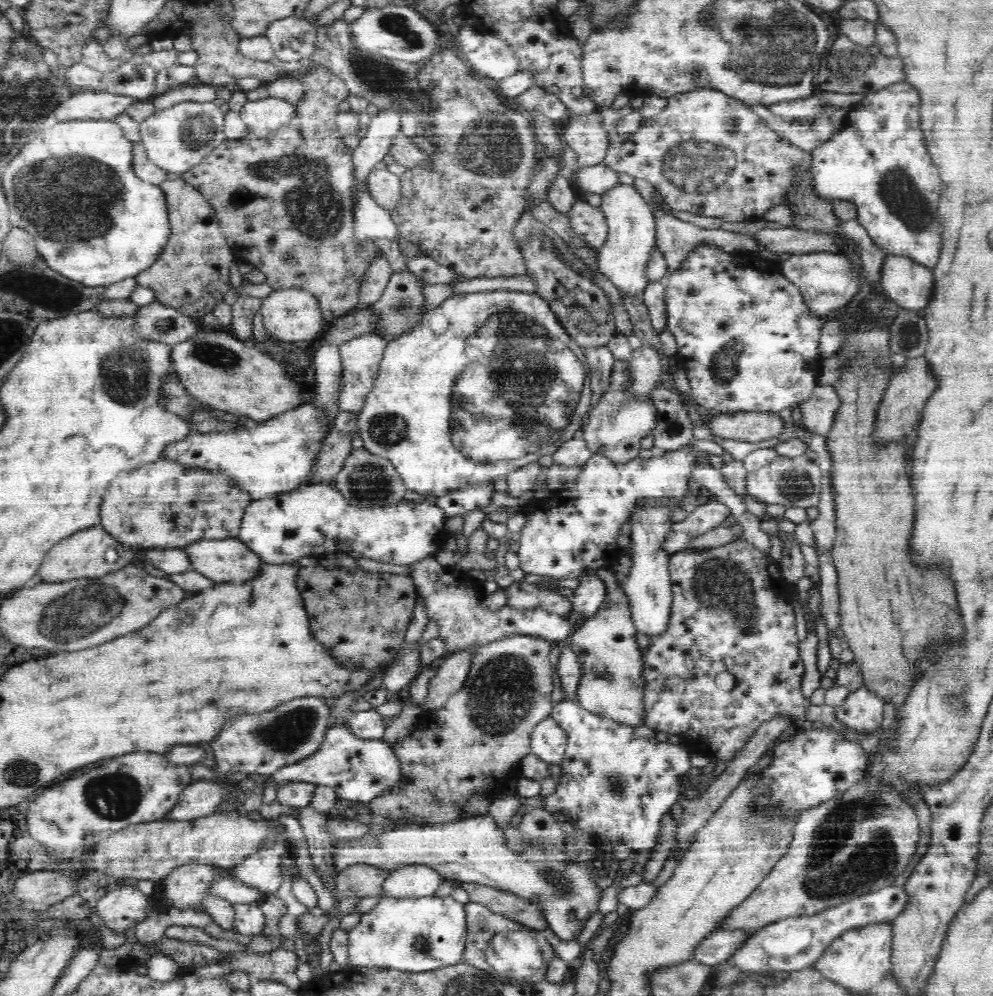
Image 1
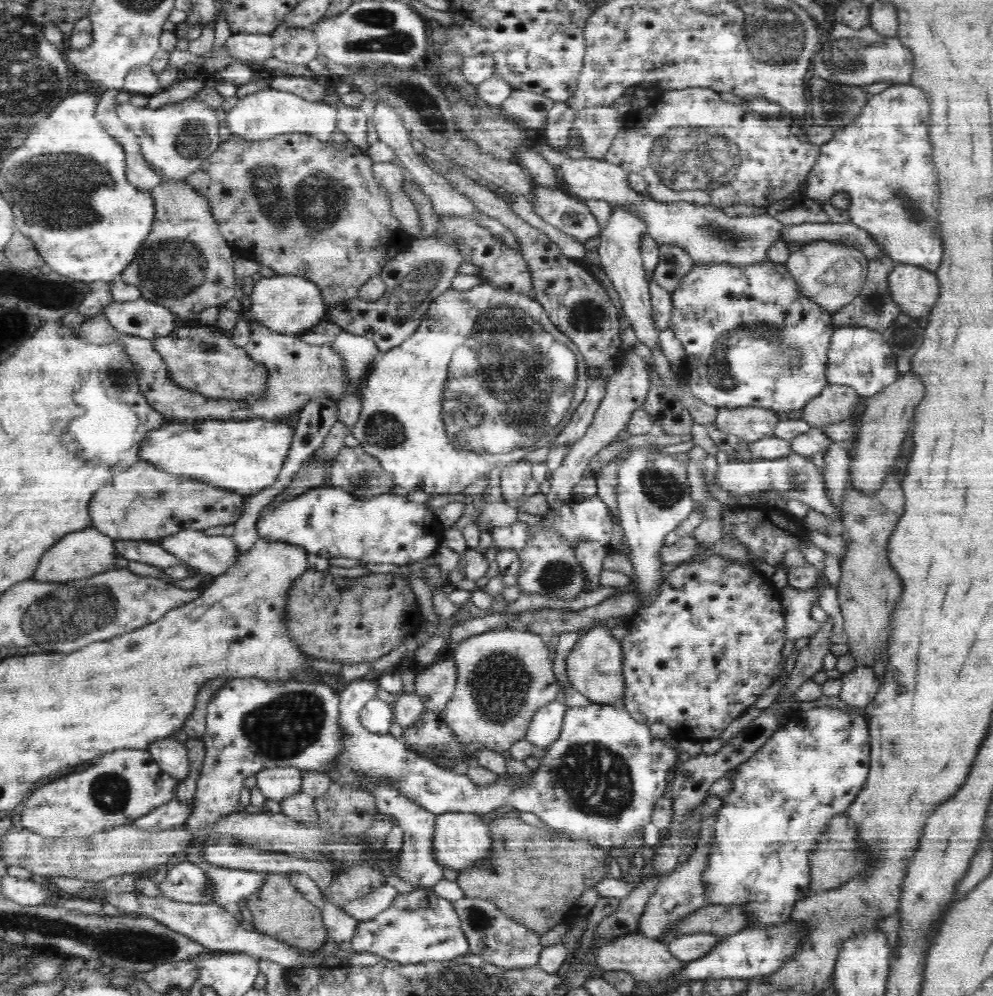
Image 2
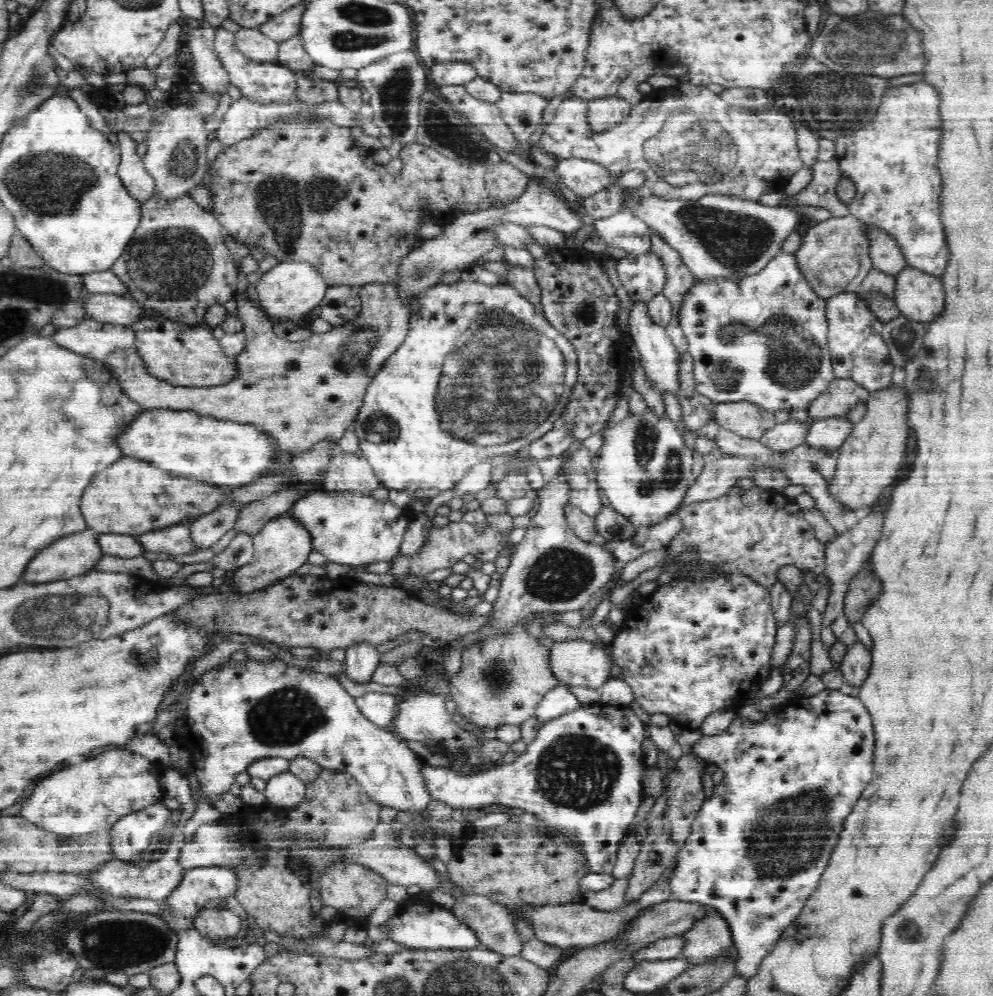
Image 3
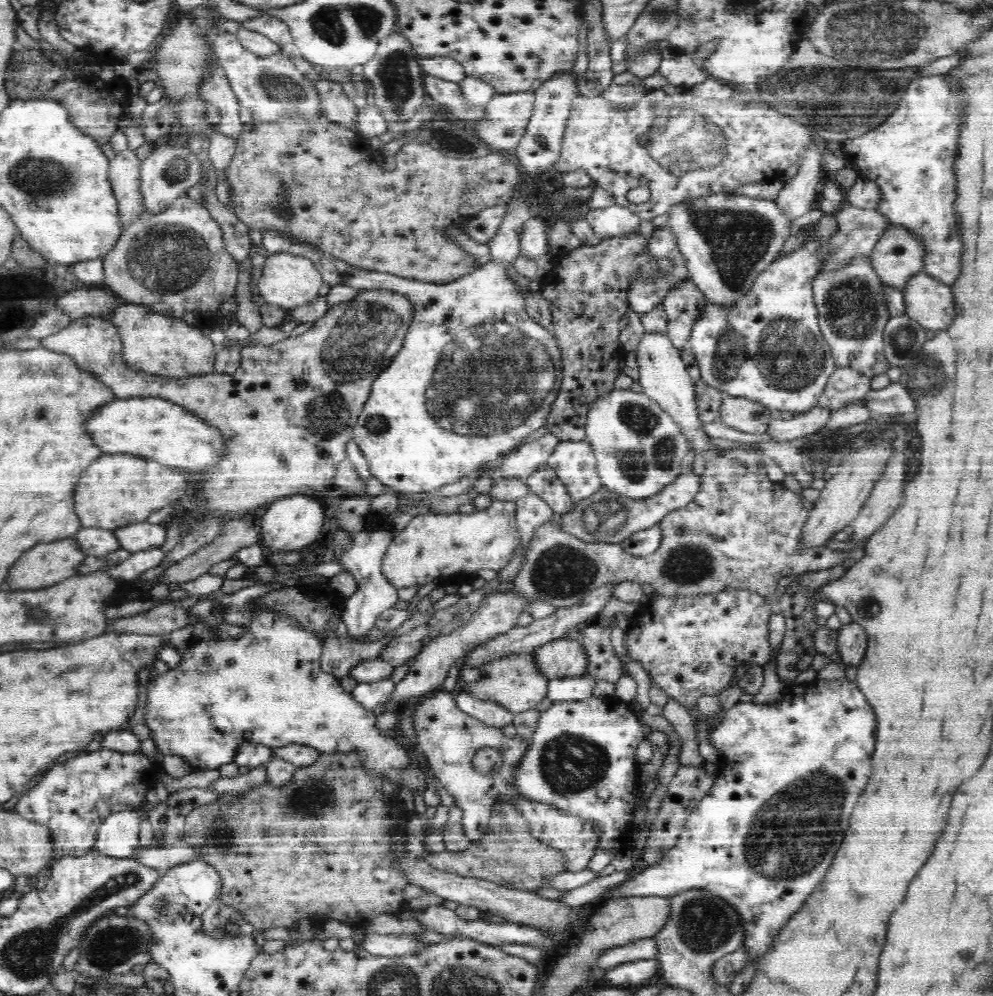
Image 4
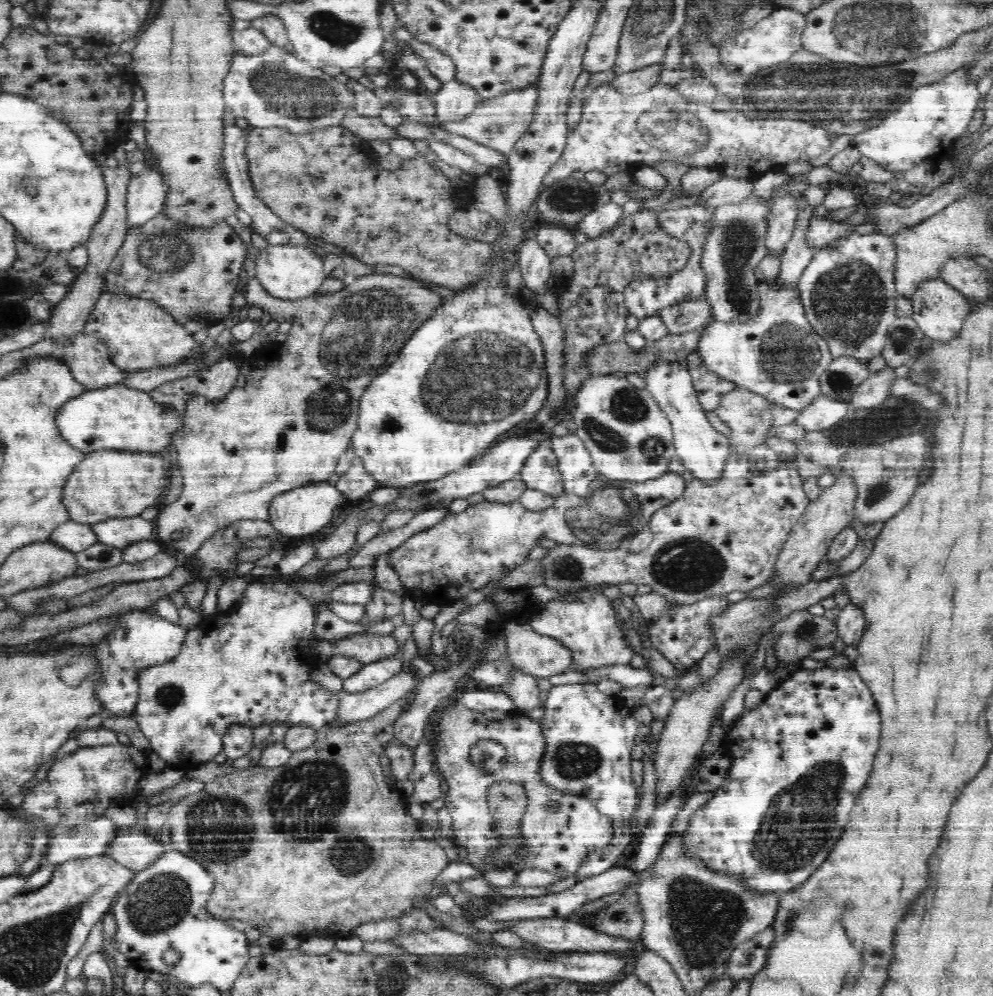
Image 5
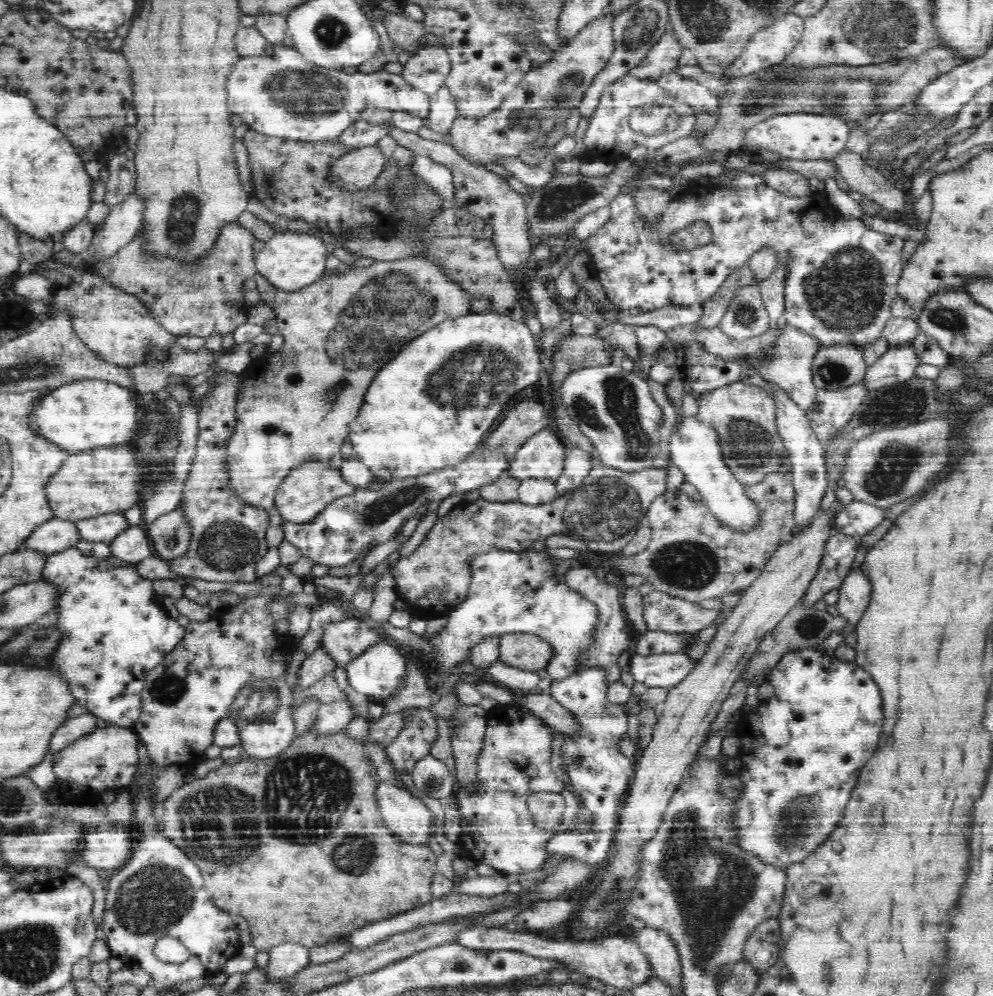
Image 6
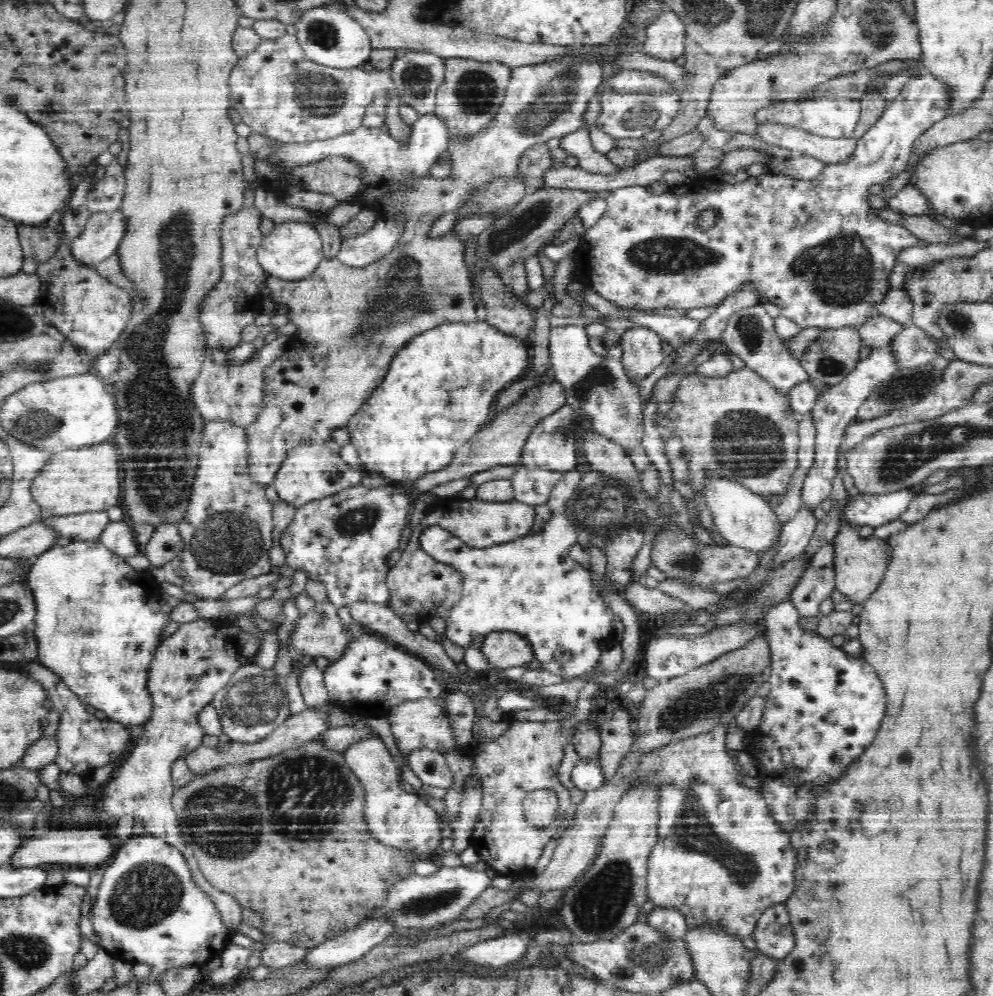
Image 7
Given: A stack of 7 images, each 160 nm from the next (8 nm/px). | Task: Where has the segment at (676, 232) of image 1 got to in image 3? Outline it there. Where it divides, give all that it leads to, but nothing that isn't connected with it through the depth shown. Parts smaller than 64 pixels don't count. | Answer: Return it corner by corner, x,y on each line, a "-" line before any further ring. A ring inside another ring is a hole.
652,235
652,254
660,260
661,266
666,273
666,282
662,292
673,301
673,316
676,317
676,308
682,302
682,296
690,288
695,274
684,265
681,254
672,248
663,238

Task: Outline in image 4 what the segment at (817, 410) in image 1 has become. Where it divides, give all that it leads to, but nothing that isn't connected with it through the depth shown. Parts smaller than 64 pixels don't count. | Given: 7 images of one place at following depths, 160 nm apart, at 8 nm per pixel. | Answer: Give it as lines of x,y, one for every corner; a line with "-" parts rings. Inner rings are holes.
837,368
820,395
816,407
830,412
842,409
850,403
860,401
871,390
870,379
848,368

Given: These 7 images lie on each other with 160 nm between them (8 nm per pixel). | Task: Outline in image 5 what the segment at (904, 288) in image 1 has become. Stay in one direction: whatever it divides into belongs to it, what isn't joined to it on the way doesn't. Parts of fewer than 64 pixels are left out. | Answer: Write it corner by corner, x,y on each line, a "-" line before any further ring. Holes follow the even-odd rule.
938,277
922,280
909,299
911,317
931,340
948,340
962,328
967,312
967,297

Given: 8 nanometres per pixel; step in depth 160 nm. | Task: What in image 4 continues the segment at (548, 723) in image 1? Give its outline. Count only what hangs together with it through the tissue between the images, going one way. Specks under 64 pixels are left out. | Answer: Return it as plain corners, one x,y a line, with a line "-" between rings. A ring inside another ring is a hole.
592,677
586,679
551,679
547,686
550,706
567,702
580,702
592,697
592,688
596,682

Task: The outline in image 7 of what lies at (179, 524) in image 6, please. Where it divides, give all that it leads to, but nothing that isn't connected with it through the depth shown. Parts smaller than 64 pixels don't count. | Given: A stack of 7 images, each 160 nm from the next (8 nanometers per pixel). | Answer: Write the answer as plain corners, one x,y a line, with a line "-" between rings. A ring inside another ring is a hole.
163,520
155,526
150,541
142,548
142,553
154,567
162,566
174,557
181,556
183,546
184,540
178,534
178,524

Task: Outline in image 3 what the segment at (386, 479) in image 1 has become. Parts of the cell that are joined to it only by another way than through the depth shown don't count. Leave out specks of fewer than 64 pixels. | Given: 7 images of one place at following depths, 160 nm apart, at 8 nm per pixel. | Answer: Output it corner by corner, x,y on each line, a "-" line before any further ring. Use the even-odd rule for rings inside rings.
344,451
338,452
330,460
323,483
326,491
351,491
364,495
381,488
382,484
365,455

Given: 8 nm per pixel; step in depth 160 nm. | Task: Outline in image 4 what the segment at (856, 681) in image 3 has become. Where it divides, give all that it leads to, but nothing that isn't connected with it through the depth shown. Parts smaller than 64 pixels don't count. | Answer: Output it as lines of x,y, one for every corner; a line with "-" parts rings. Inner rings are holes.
851,622
840,628
840,638
838,648
840,654
840,663
844,667
856,668
867,652
868,639
862,626

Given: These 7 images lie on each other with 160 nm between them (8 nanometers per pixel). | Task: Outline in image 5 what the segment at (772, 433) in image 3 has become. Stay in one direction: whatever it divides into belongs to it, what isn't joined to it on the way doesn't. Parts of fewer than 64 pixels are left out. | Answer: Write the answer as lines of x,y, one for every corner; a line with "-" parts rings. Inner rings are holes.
820,395
810,406
802,409
794,425
804,432
823,431
848,416
848,403

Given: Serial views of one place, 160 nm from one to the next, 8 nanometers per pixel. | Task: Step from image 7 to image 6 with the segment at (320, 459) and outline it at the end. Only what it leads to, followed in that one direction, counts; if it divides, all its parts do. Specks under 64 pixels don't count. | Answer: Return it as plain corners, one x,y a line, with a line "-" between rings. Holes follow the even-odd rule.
308,464
308,466
294,471
289,479
286,479
284,484
277,489
275,495
275,506
283,523
298,524
299,527
314,524
318,520
317,518
324,514
326,508
352,496
355,488
351,488
341,479
339,471
333,469
330,464
325,467
322,464

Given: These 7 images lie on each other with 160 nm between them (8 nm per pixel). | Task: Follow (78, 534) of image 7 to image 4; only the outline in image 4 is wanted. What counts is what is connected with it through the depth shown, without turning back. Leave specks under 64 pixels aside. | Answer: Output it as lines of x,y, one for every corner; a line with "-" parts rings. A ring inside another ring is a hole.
140,522
115,532
118,534
118,539
122,541
123,548
134,553
160,549
163,544
166,544
167,528
160,525

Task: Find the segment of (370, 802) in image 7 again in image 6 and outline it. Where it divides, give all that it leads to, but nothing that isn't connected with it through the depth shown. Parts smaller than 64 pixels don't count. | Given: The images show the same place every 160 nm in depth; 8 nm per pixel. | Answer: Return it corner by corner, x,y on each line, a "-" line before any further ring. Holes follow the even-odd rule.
382,782
378,787
377,796
380,811
384,813
385,823
389,824
392,832
397,832
398,836
413,841
414,844
429,844
433,837
429,832
433,813
424,805
422,798
388,782

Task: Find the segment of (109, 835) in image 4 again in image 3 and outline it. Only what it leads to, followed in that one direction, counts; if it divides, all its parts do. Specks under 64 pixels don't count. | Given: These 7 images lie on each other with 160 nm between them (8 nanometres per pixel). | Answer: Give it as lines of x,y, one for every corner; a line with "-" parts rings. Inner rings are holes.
161,801
143,808
116,823
111,831
116,840
116,853
120,861
129,862
134,855
156,840
156,836
170,822
174,810

